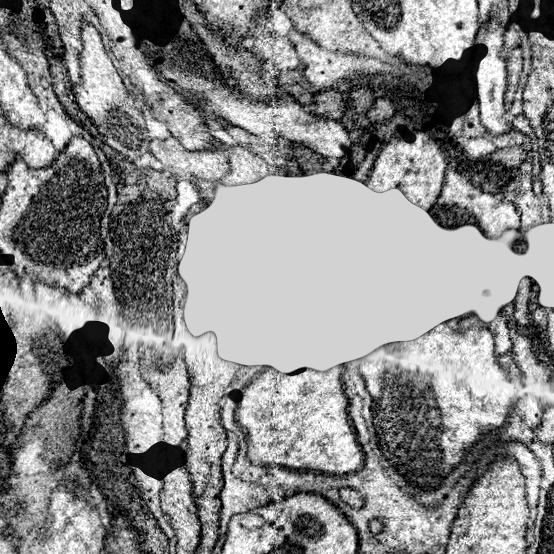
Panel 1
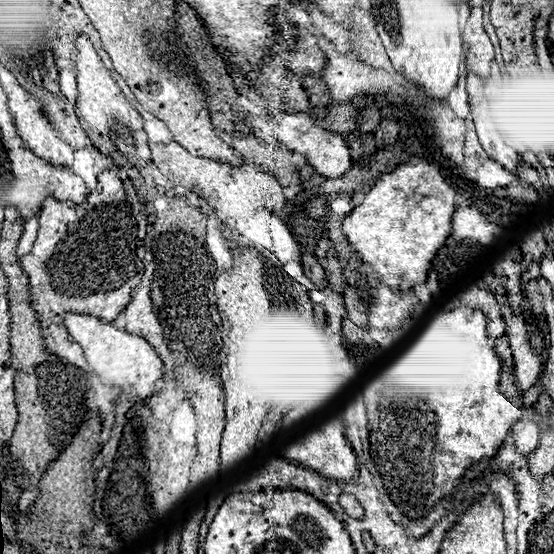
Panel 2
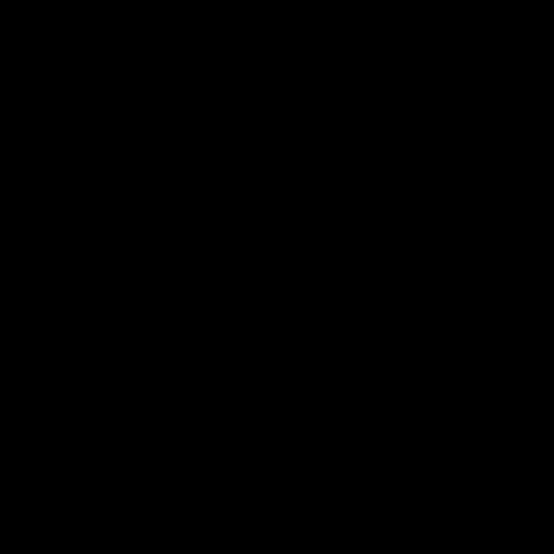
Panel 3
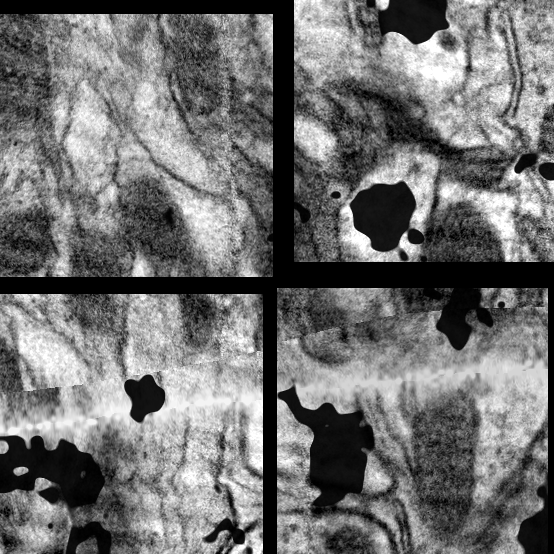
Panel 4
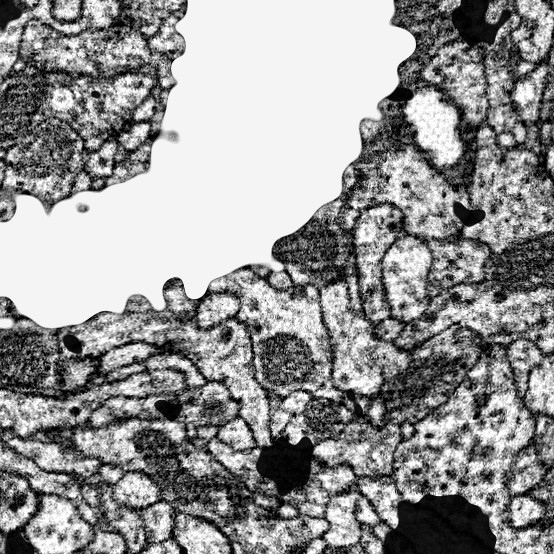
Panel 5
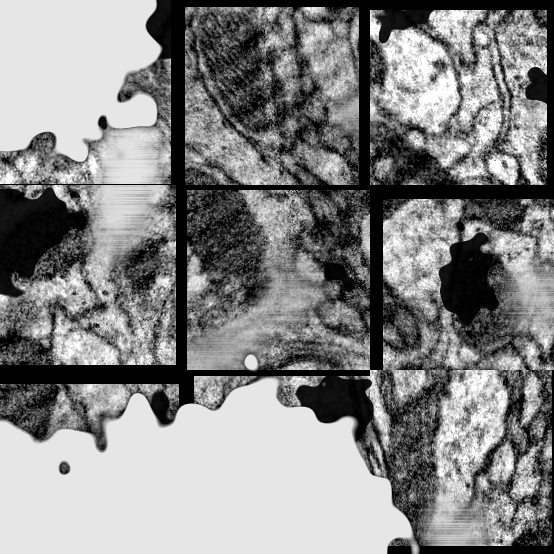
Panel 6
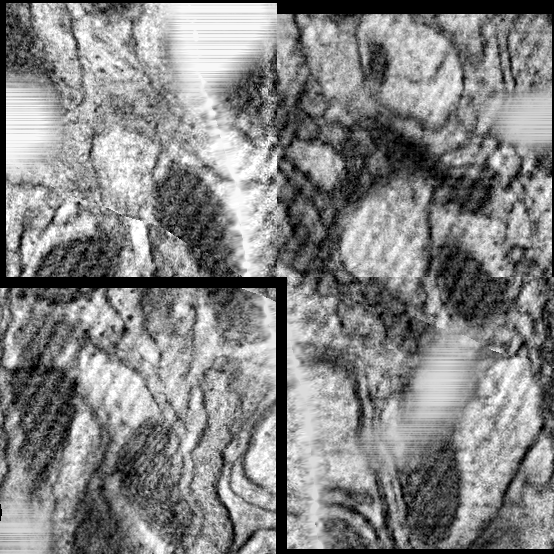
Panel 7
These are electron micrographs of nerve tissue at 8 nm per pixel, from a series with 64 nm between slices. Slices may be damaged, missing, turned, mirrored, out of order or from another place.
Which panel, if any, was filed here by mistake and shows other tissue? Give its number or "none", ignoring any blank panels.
5

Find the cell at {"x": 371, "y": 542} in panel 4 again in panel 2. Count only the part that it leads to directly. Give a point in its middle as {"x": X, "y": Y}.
{"x": 299, "y": 549}

